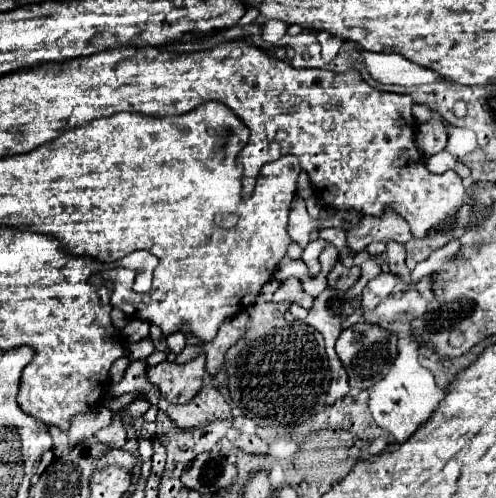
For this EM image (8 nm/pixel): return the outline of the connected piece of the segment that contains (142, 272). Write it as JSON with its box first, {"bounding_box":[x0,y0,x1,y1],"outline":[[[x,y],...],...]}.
{"bounding_box":[116,250,159,293],"outline":[[[147,250],[132,252],[116,263],[116,266],[137,270],[134,291],[138,293],[146,293],[151,289],[153,274],[158,265],[159,259]]]}

